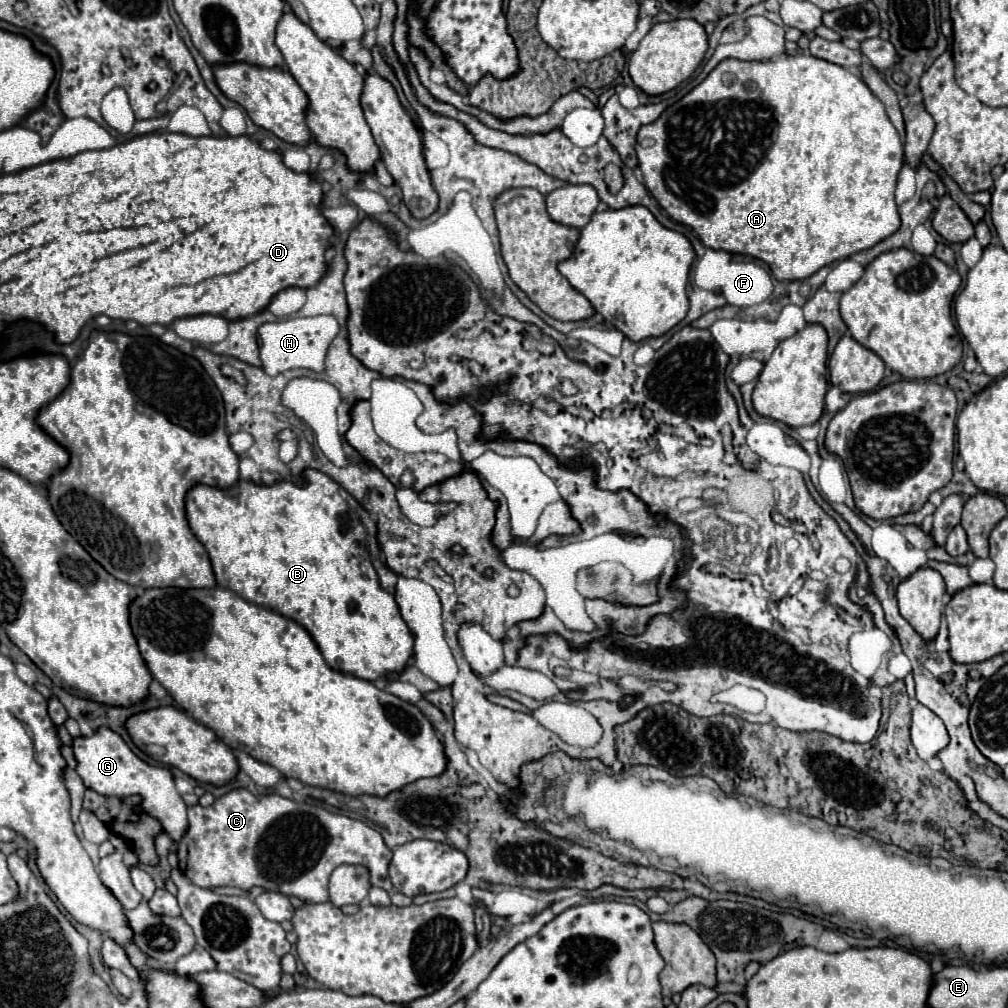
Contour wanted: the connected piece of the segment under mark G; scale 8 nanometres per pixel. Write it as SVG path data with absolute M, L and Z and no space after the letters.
M99 727L93 737L73 739L73 751L77 757L77 773L87 789L117 799L139 795L141 803L135 805L137 813L143 811L155 817L173 841L179 841L183 837L187 829L187 805L175 787L173 773L167 767L153 767L141 761L135 753L131 753L127 743L107 727Z

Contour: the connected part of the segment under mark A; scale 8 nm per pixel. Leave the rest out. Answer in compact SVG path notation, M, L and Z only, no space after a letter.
M785 55L775 61L771 59L753 63L723 61L723 65L717 65L711 71L711 77L707 77L707 81L699 83L681 101L667 107L657 121L653 121L651 125L643 125L637 135L635 149L647 191L659 201L659 205L667 211L671 219L693 227L699 233L703 245L709 249L749 255L767 263L771 275L779 281L807 279L825 265L873 247L875 243L891 237L901 227L895 203L895 187L897 175L903 167L903 143L897 129L891 125L883 103L871 93L861 77L849 73L845 67L817 59L813 55Z

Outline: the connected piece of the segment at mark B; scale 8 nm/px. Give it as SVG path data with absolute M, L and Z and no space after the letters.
M305 469L299 479L301 485L293 479L271 485L239 479L227 489L193 485L187 491L187 521L209 553L217 585L303 625L335 671L351 673L365 681L375 681L391 671L399 673L413 655L413 633L395 603L397 575L383 565L377 523L351 493L325 473Z

